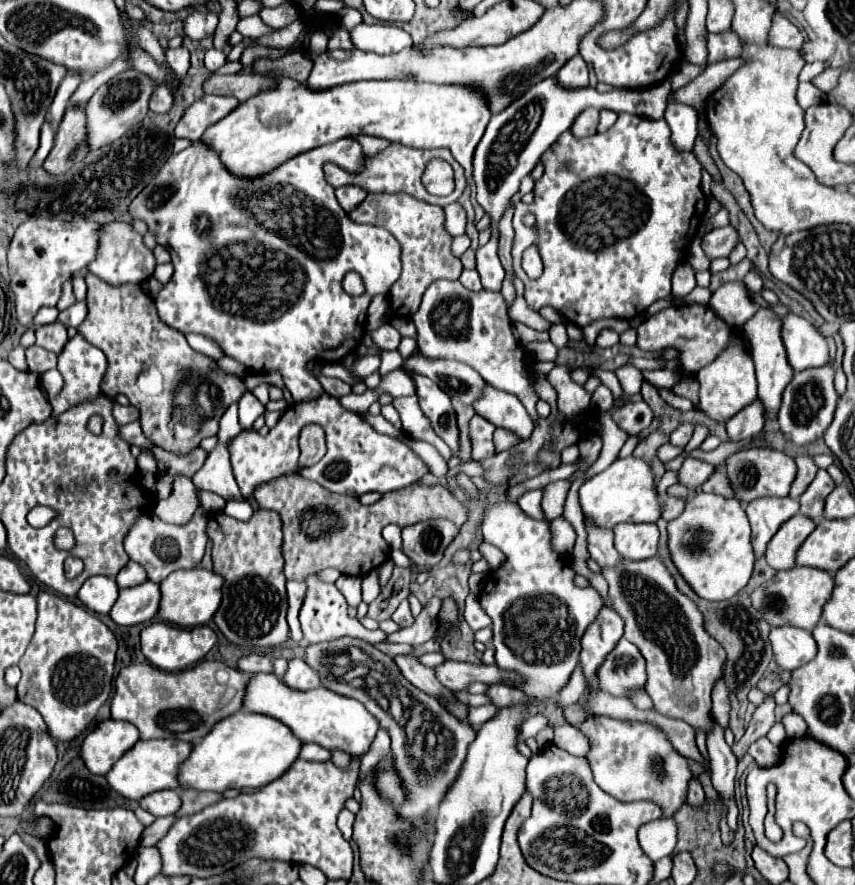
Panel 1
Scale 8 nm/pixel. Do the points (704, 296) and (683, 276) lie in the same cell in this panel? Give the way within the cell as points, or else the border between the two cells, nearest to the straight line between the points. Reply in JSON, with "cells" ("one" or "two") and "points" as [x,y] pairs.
{"cells":"two","points":[[678,301],[681,300],[683,296],[688,295],[688,293],[690,293],[690,291],[692,291],[692,289],[695,289],[697,286]]}

